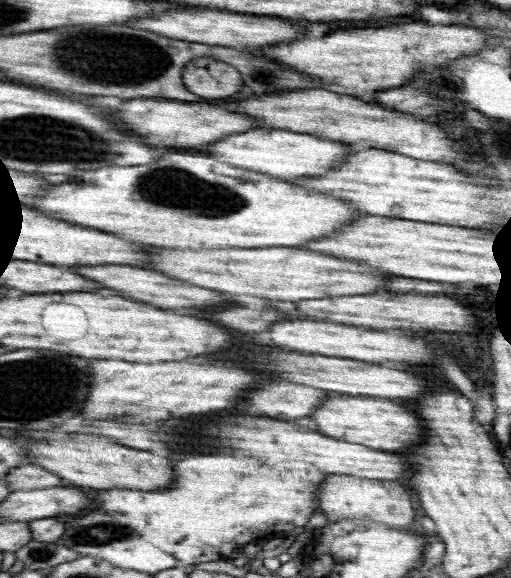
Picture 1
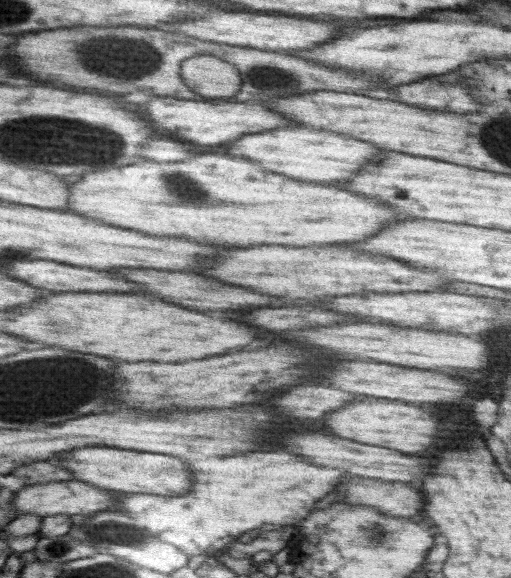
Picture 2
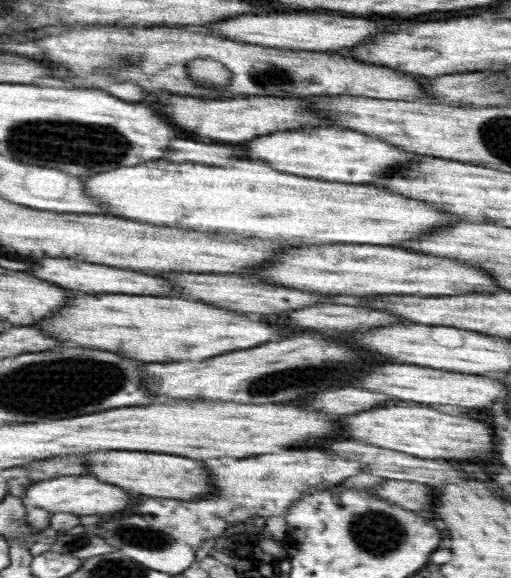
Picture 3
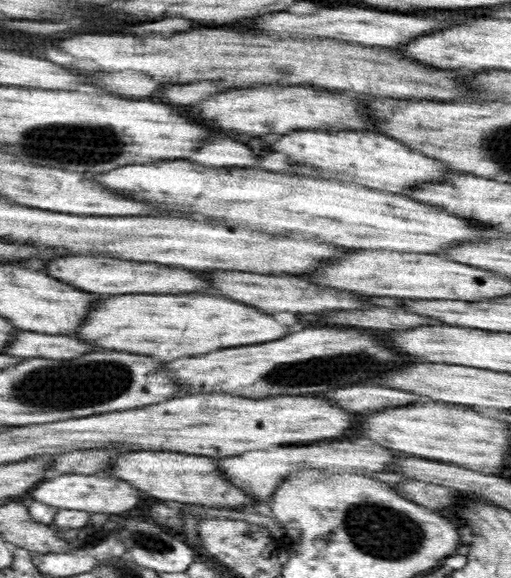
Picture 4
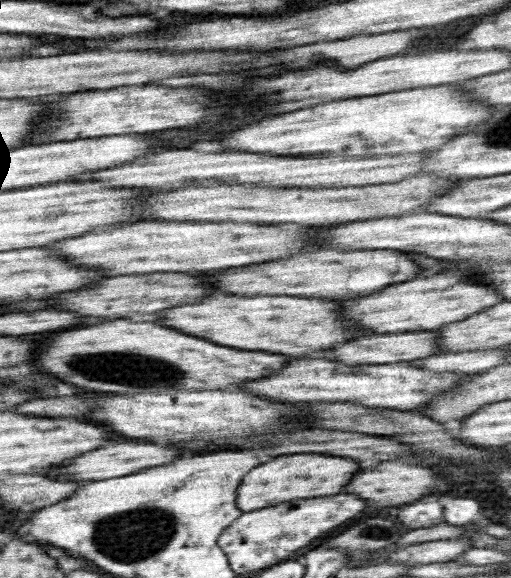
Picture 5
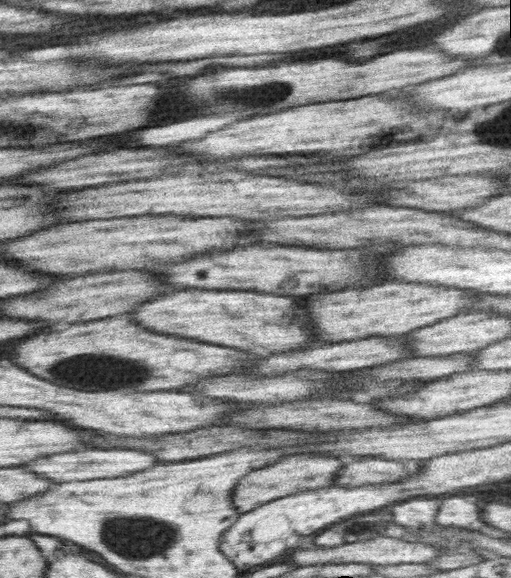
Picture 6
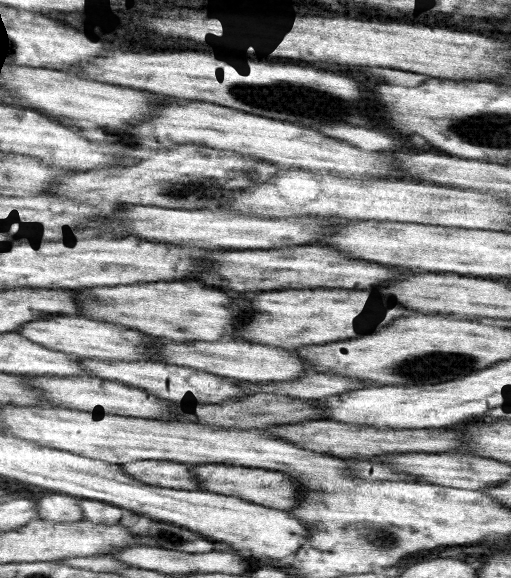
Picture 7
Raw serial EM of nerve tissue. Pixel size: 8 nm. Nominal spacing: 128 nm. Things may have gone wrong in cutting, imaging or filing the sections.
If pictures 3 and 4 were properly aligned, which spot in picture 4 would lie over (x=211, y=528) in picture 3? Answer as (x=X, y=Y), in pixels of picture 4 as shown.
(x=206, y=527)

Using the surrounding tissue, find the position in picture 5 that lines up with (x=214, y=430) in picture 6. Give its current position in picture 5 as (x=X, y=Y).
(x=212, y=427)

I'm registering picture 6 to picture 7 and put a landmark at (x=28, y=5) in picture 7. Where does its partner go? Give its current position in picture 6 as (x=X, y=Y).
(x=475, y=3)

